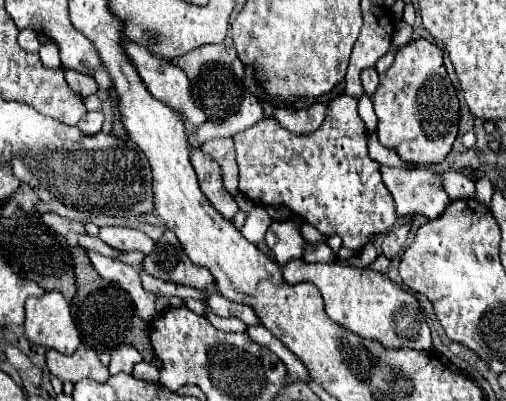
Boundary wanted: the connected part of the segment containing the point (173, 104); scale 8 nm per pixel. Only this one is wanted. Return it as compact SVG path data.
M124 39L124 51L126 51L126 55L132 59L132 63L136 65L136 69L138 69L142 81L144 81L144 85L148 87L148 91L150 91L156 99L160 99L160 101L166 103L170 109L174 109L176 113L180 113L180 115L182 115L188 123L192 123L192 125L198 126L207 120L204 111L202 111L202 109L194 103L194 99L192 99L188 75L186 75L178 65L174 65L172 61L164 61L162 57L156 57L156 55L152 55L152 53L148 53L148 49L144 49L144 45L136 45L136 43L128 41L128 39Z

